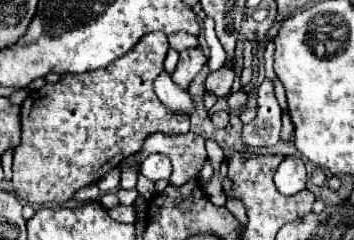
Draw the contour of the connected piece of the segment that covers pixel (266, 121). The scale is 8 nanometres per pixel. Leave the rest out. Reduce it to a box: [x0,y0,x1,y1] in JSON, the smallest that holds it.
[241,80,281,148]

